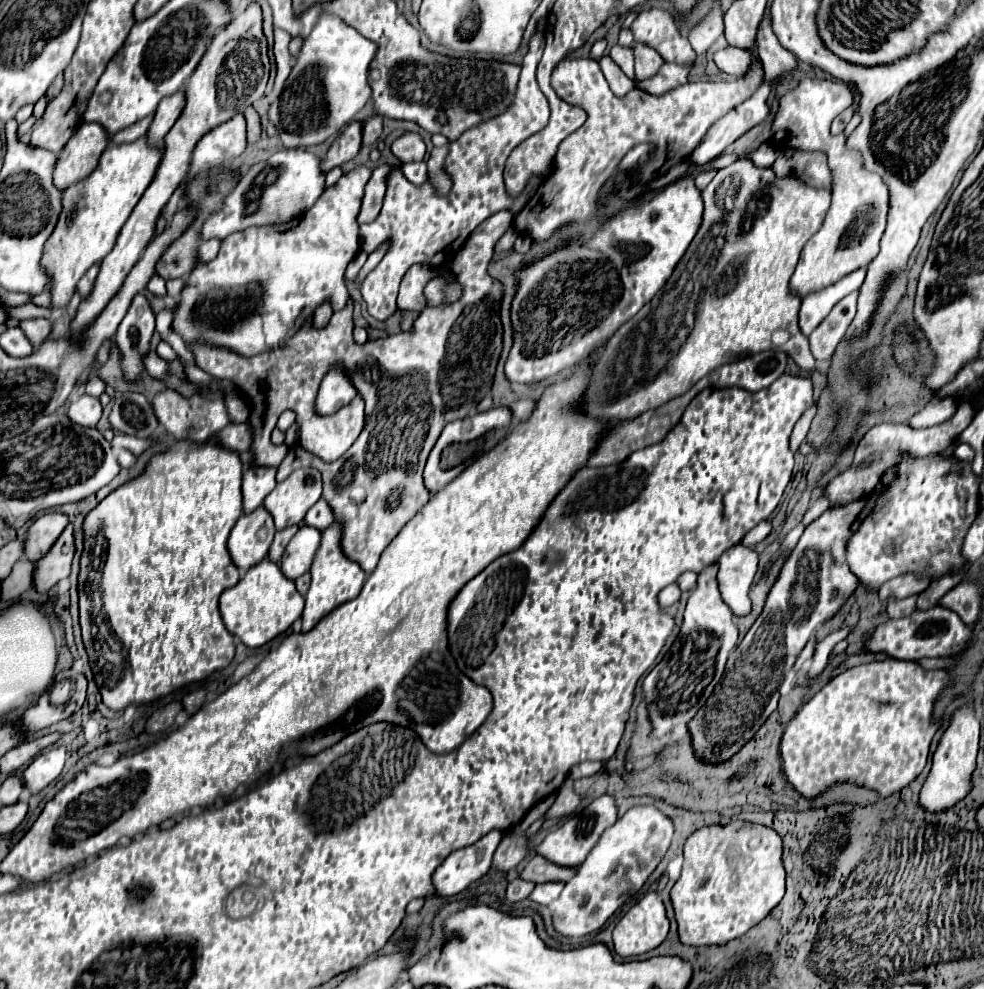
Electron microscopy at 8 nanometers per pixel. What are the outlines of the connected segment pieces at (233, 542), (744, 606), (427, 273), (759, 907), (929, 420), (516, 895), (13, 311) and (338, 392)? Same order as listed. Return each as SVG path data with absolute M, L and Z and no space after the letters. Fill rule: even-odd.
M262 506L252 514L240 516L228 538L230 558L240 572L250 570L250 566L256 566L266 558L274 532L272 516Z
M736 544L720 556L718 564L718 584L724 602L732 608L734 616L746 616L752 608L748 590L756 574L758 554L752 548Z
M412 266L402 284L400 284L400 294L398 294L398 308L402 310L424 310L424 296L422 290L428 280L436 276L436 270L430 266Z
M734 822L728 826L706 826L696 830L684 844L682 876L670 890L680 942L686 946L728 944L762 922L784 896L784 866L780 856L782 838L766 826Z
M944 398L940 402L930 402L920 412L916 412L908 420L908 424L912 428L928 428L928 426L934 426L934 424L940 424L940 422L948 420L950 414L954 414L954 410L956 410L954 398Z
M520 878L512 880L512 882L508 884L508 888L506 888L506 900L508 900L510 904L520 902L520 900L528 898L528 894L534 890L534 886L536 886L536 884L524 882L524 880L520 880Z
M24 304L18 308L6 308L10 312L10 320L6 322L8 326L16 324L18 320L32 320L32 318L50 318L50 310L48 308L38 308L34 304Z
M340 368L330 370L320 384L314 410L318 416L330 416L338 412L342 406L346 406L356 394L358 394L356 388L352 386L352 382L346 378L346 374Z

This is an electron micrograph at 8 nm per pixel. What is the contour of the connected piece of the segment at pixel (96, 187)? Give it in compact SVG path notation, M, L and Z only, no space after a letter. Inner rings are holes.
M146 136L132 144L112 144L102 152L98 168L88 178L64 190L62 214L44 246L42 256L42 266L52 276L52 308L64 308L70 302L72 292L84 272L94 262L102 262L112 250L122 226L130 218L144 190L154 180L154 174L162 162L162 150L162 144L148 144Z

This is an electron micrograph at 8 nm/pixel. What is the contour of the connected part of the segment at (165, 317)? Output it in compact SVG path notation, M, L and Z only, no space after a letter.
M164 309L156 315L155 329L159 332L161 339L167 342L180 358L185 359L192 366L196 365L194 355L186 348L183 339L173 331L172 321L173 311Z

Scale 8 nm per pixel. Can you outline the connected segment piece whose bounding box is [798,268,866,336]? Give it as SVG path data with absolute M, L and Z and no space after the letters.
M860 268L860 270L854 270L852 274L848 274L846 278L838 280L832 286L806 294L802 298L802 306L798 312L798 326L800 326L802 334L808 336L830 314L830 310L836 306L838 300L842 300L850 292L860 290L864 276L866 276L866 268Z

